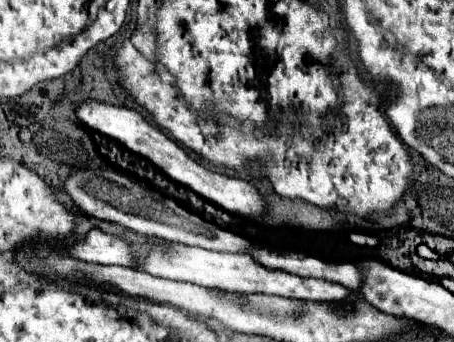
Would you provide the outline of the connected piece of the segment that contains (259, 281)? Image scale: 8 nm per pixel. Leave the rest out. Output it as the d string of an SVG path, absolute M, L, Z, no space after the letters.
M171 244L169 252L153 252L149 260L145 260L145 270L153 272L153 276L169 276L171 280L185 280L193 284L201 284L207 288L221 288L229 292L273 292L285 298L301 298L301 300L341 300L349 296L347 288L339 284L319 280L319 278L301 278L285 272L269 272L261 268L255 260L243 254L225 254L211 252L195 246Z

